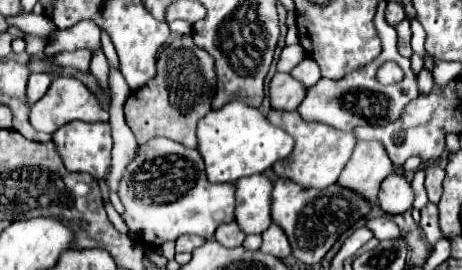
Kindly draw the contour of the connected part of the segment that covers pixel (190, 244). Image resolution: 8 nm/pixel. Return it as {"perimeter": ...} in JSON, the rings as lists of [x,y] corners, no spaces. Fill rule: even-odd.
{"perimeter":[[[182,235],[178,241],[176,241],[176,251],[194,251],[196,247],[204,245],[206,239],[202,237],[196,237],[196,235]]]}

